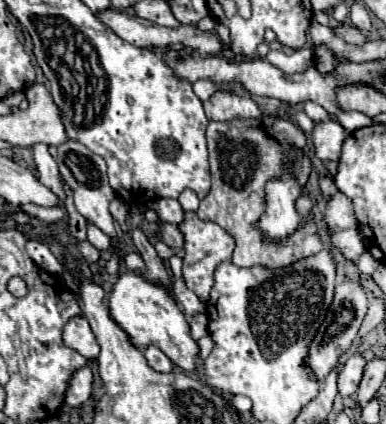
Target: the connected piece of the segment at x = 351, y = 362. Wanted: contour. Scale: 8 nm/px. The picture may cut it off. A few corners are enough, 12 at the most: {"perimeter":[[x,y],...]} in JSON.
{"perimeter":[[361,352],[347,358],[337,380],[341,396],[357,392],[365,364]]}

